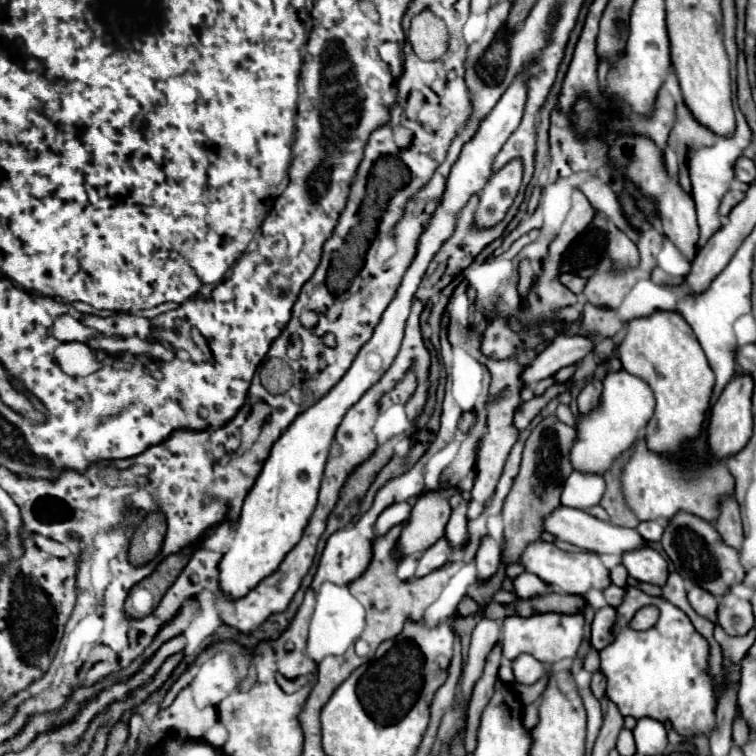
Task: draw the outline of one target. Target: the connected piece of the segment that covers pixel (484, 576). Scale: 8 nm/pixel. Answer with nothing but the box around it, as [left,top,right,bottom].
[475,536,501,582]

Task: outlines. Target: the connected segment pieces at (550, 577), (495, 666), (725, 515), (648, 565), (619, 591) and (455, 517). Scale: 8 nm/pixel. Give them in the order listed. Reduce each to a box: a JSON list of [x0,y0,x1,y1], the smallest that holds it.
[[521,542,611,594],[465,646,501,752],[715,498,743,550],[623,548,669,586],[603,584,625,608],[445,498,469,550]]

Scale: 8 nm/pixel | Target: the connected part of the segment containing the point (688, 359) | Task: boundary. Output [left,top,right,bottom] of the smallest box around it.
[619,310,715,456]

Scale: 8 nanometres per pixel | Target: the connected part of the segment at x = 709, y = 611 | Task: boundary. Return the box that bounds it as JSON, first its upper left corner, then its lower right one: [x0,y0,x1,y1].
[687,586,719,624]

